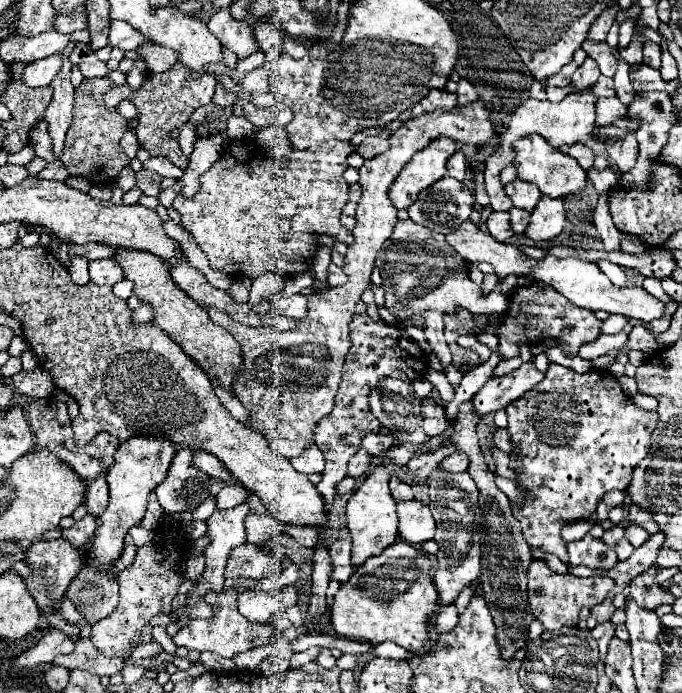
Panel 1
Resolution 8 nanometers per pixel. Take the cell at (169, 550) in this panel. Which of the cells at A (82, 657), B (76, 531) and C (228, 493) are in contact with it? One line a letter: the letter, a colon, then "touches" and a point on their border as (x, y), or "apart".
A: touches (105, 654)
B: apart
C: apart

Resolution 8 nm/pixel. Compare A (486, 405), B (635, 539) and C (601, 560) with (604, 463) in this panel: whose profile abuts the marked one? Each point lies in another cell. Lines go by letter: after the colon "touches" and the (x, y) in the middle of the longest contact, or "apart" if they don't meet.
A: touches (526, 392)
B: apart
C: touches (567, 553)

